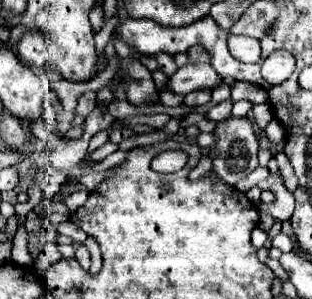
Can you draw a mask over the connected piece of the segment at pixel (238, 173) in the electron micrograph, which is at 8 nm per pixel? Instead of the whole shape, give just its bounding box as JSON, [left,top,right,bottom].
[211,117,259,185]

